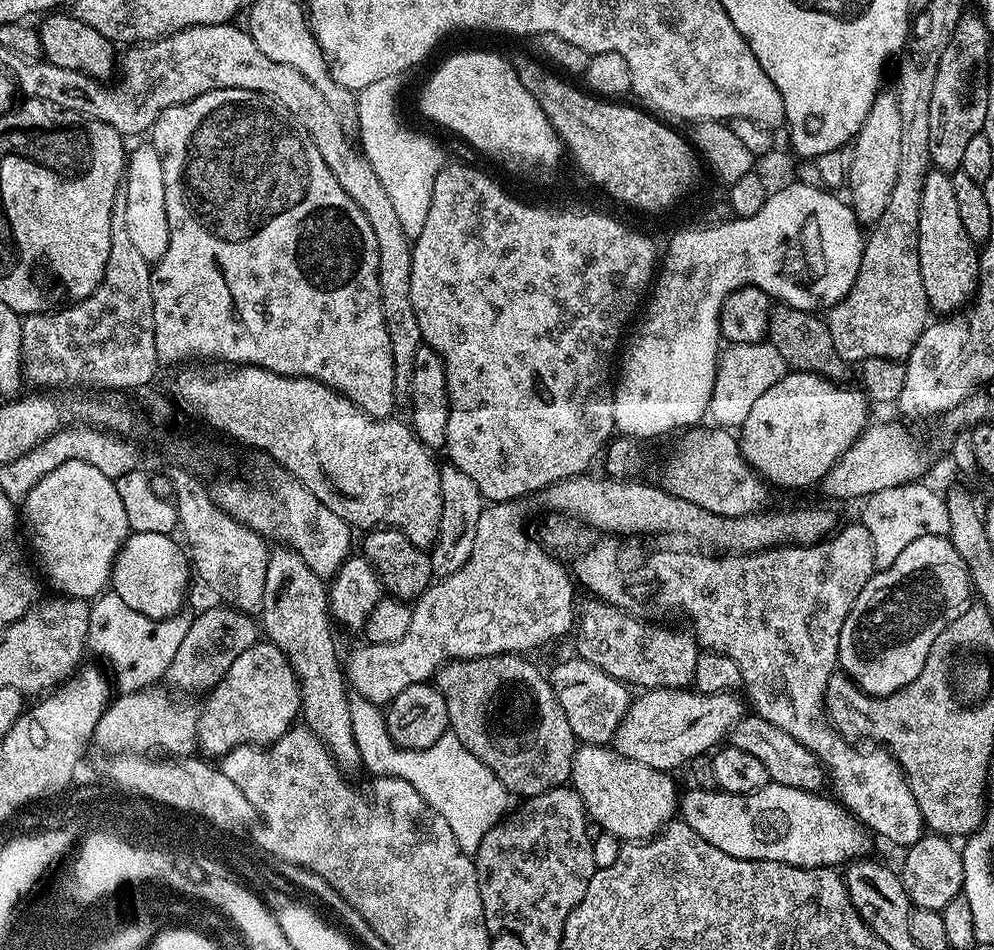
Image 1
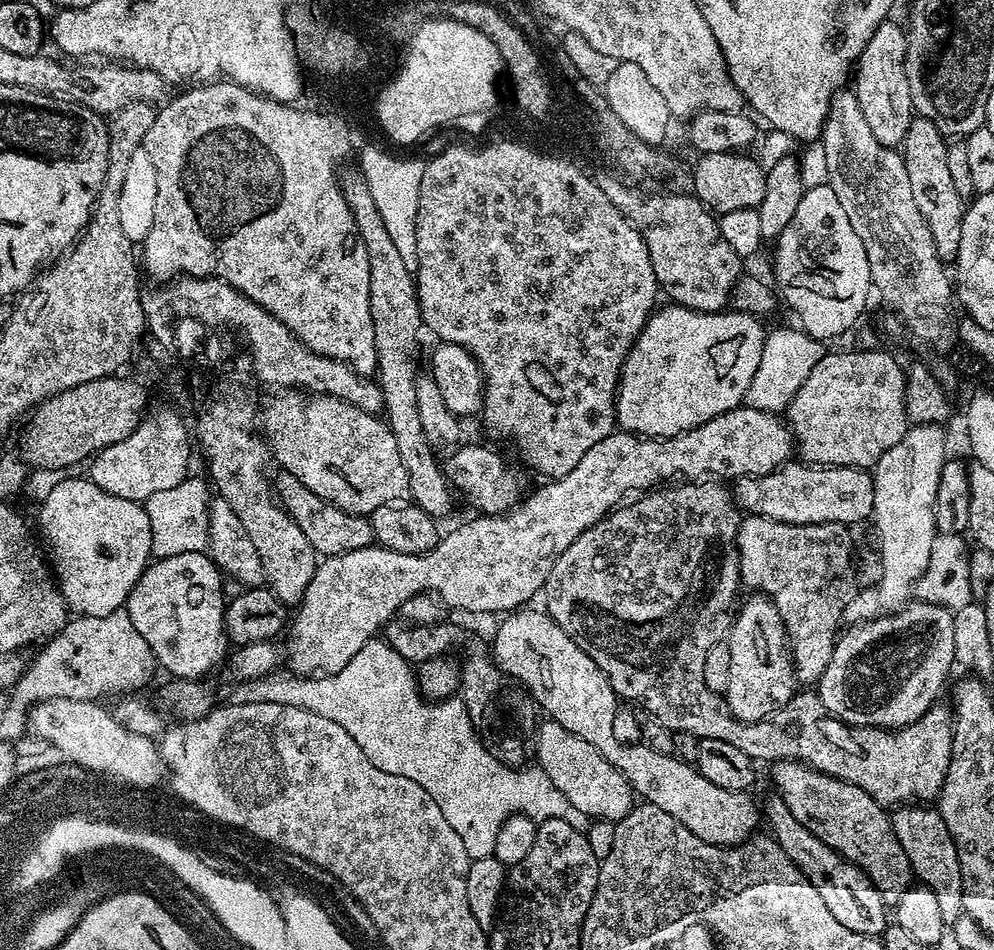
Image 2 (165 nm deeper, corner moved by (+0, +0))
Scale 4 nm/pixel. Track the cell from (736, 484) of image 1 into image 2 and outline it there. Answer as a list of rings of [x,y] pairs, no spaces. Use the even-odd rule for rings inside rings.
[[[789,462],[776,468],[770,474],[761,476],[742,476],[735,481],[734,499],[745,513],[754,516],[765,516],[774,522],[787,524],[846,524],[855,526],[863,520],[867,521],[872,514],[874,506],[874,482],[871,471],[862,468],[847,468],[834,466],[826,468],[823,464],[810,464],[807,462]]]

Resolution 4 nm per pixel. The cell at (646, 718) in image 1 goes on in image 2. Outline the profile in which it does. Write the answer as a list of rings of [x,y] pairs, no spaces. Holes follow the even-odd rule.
[[[763,594],[749,596],[752,597],[744,605],[742,605],[743,603],[739,605],[726,637],[727,643],[732,649],[732,677],[726,693],[726,703],[728,711],[734,718],[738,718],[741,724],[758,722],[762,718],[774,714],[774,710],[786,706],[786,702],[790,702],[790,698],[797,695],[798,692],[796,671],[792,668],[792,653],[788,651],[788,632],[784,628],[784,623],[774,602]]]

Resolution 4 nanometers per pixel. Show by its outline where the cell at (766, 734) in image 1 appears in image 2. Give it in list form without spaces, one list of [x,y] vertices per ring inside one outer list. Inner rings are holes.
[[[777,760],[771,768],[775,795],[790,806],[790,814],[794,814],[814,838],[822,838],[842,859],[861,868],[875,888],[885,894],[899,894],[913,883],[906,850],[902,850],[902,842],[898,842],[894,834],[892,818],[885,805],[874,802],[866,790],[814,770],[801,760]]]

